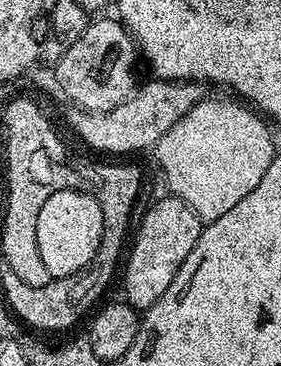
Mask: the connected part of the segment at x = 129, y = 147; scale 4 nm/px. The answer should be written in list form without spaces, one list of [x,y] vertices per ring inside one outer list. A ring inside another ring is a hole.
[[[151,77],[137,87],[130,97],[126,98],[116,108],[108,112],[92,112],[91,110],[71,109],[70,126],[78,133],[83,147],[91,146],[99,150],[99,155],[134,154],[137,150],[157,147],[158,142],[196,104],[200,104],[208,94],[207,87],[201,82],[168,82],[165,78]]]

